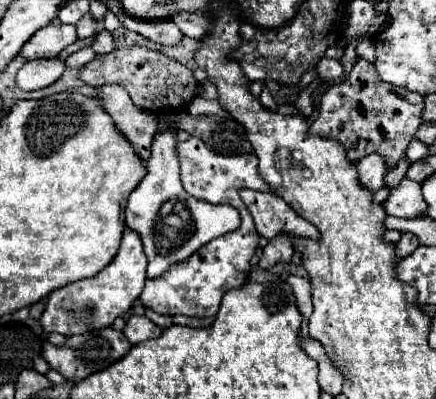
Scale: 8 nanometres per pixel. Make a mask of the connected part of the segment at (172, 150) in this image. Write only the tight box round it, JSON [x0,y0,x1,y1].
[125,127,241,279]

